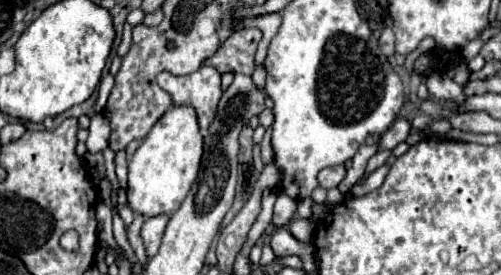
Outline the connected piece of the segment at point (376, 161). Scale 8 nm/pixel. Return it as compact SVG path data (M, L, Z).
M384 150L384 152L378 152L378 154L374 154L374 156L368 160L366 172L364 172L364 176L360 178L360 182L362 182L362 180L366 180L370 172L374 172L374 170L376 170L376 168L380 168L380 166L384 166L384 164L386 164L386 160L388 160L390 156L392 156L392 150Z

